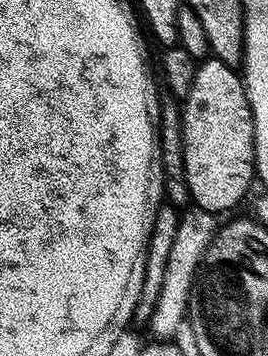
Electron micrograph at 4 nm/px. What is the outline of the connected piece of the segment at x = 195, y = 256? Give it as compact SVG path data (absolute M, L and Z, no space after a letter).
M191 207L179 218L177 235L174 236L173 247L170 248L168 266L165 268L165 281L161 295L157 298L156 309L152 313L149 329L159 339L171 339L179 328L184 328L187 317L187 300L191 297L191 286L195 284L195 274L200 272L203 256L209 243L215 237L217 228L216 214L206 213L204 209Z

